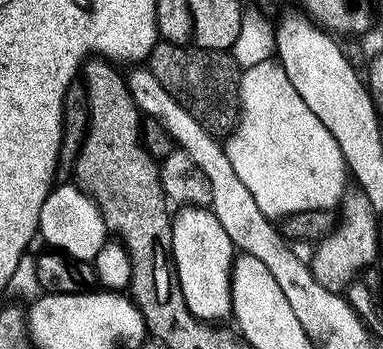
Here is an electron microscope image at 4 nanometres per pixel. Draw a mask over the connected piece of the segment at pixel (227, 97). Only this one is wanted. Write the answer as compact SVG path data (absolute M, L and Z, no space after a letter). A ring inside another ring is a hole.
M157 41L146 60L152 76L211 135L224 137L235 128L240 117L239 84L232 79L233 56L227 51L207 51L195 45L174 45Z

